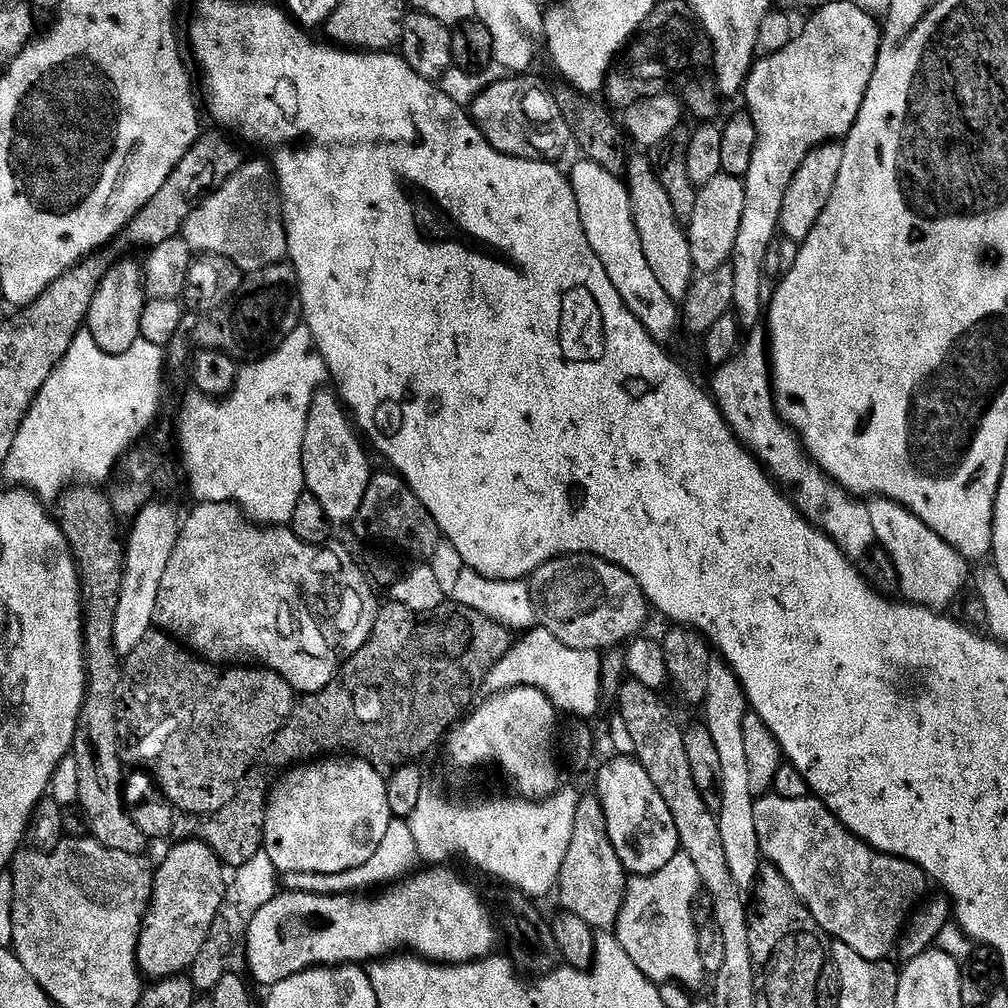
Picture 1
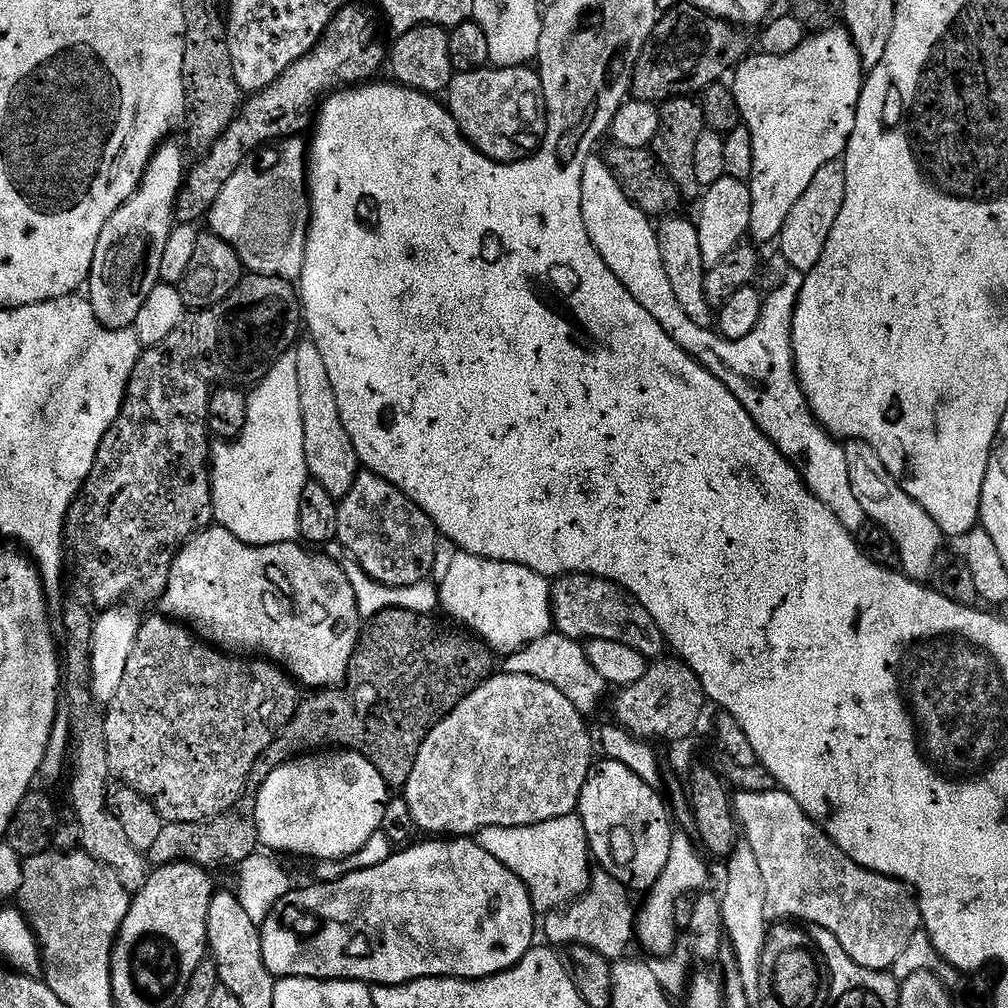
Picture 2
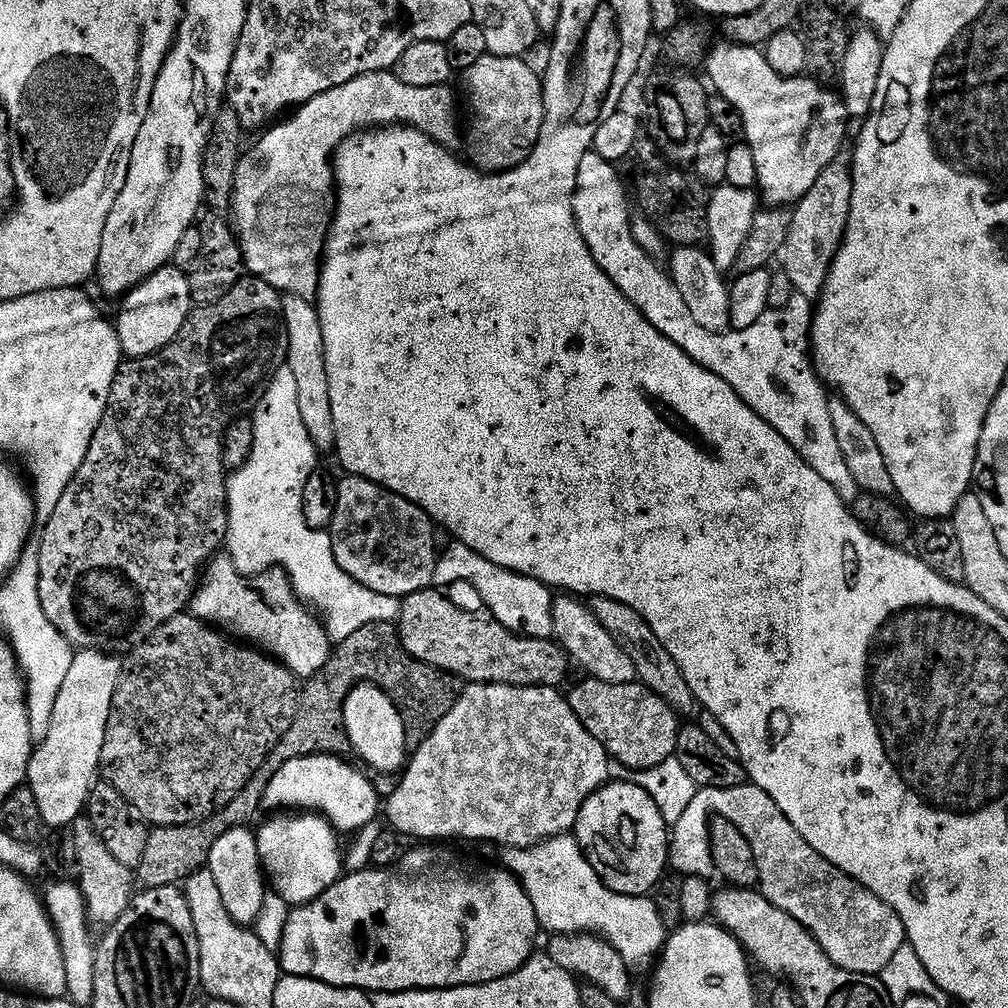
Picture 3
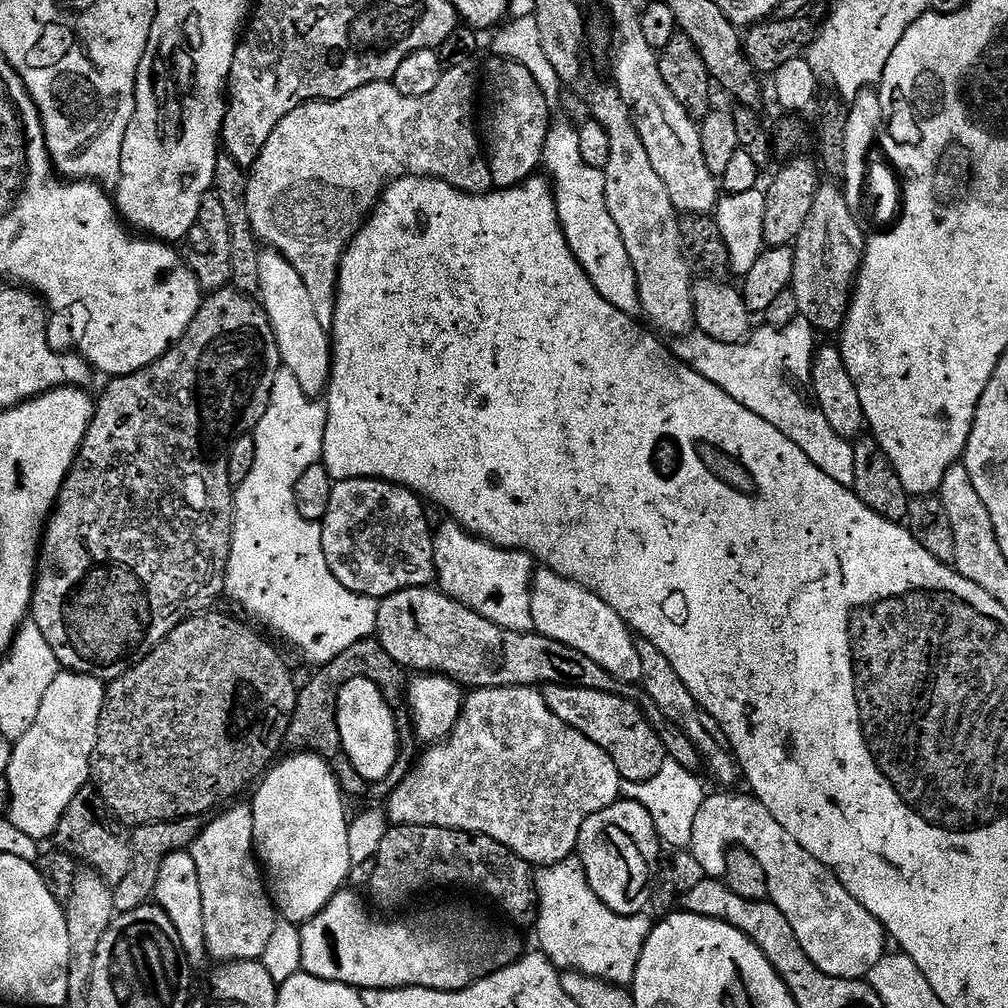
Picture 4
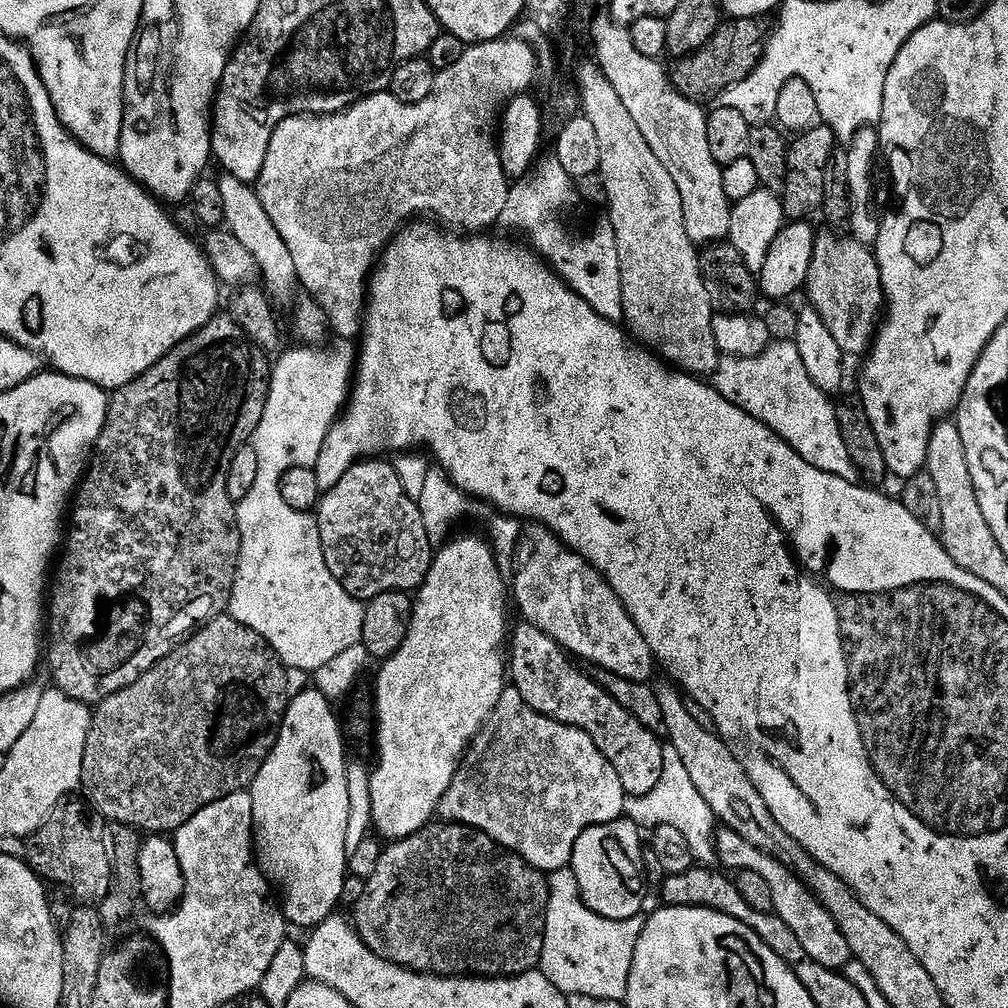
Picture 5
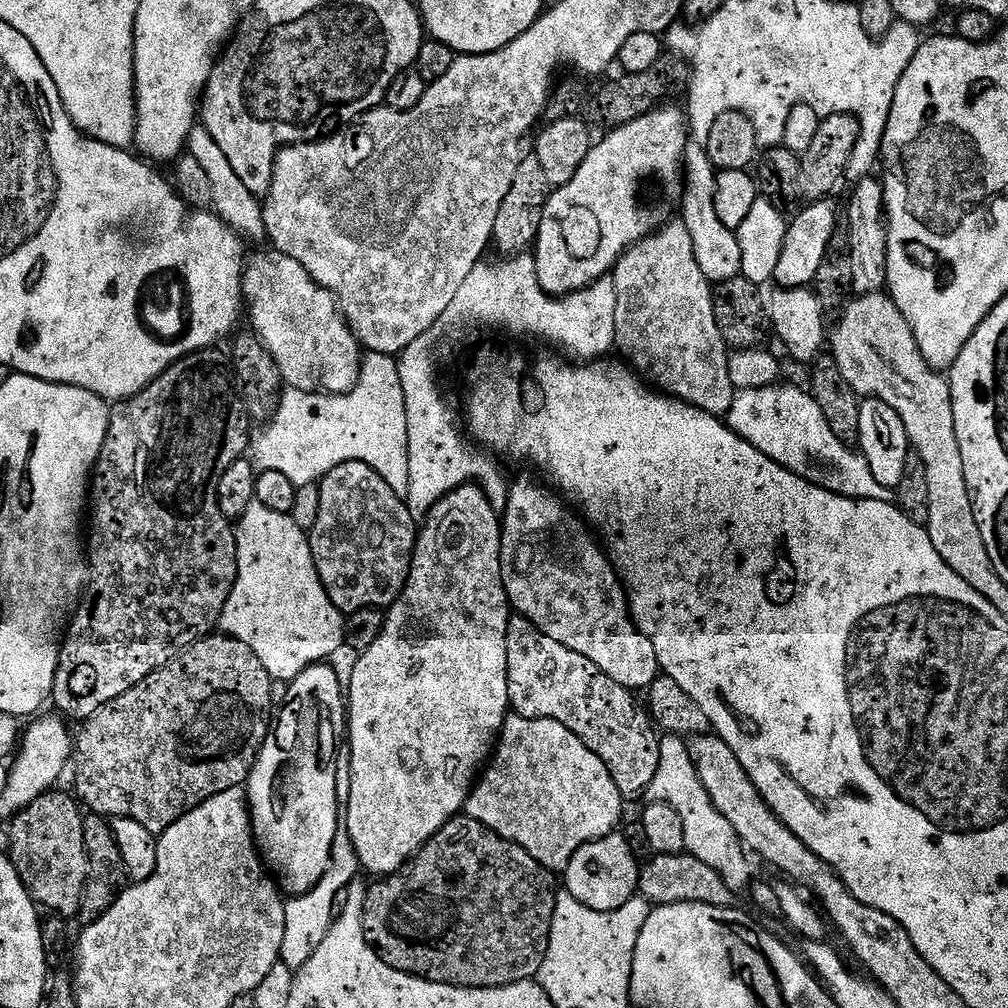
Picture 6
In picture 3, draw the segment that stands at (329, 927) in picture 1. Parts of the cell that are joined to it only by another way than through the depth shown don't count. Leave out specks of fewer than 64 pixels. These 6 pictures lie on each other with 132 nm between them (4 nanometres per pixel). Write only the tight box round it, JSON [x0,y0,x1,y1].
[278,846,542,994]

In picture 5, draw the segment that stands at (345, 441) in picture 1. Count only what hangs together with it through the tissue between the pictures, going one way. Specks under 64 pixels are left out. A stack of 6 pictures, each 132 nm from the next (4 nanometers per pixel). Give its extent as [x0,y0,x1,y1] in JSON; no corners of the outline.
[219,174,298,296]

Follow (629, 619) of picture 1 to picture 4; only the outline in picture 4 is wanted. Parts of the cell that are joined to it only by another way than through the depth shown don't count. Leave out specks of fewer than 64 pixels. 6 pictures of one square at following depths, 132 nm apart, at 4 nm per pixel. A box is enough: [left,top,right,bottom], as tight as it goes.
[636,639,738,786]

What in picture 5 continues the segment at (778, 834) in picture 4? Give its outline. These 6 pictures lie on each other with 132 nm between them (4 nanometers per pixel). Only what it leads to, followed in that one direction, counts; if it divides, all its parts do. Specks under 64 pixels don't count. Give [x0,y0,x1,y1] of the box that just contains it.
[716,826,853,970]

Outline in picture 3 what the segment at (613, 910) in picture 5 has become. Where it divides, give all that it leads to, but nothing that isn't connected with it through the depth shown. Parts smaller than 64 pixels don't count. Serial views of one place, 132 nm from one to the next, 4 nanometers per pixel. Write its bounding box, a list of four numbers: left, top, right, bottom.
[574,779,670,898]

